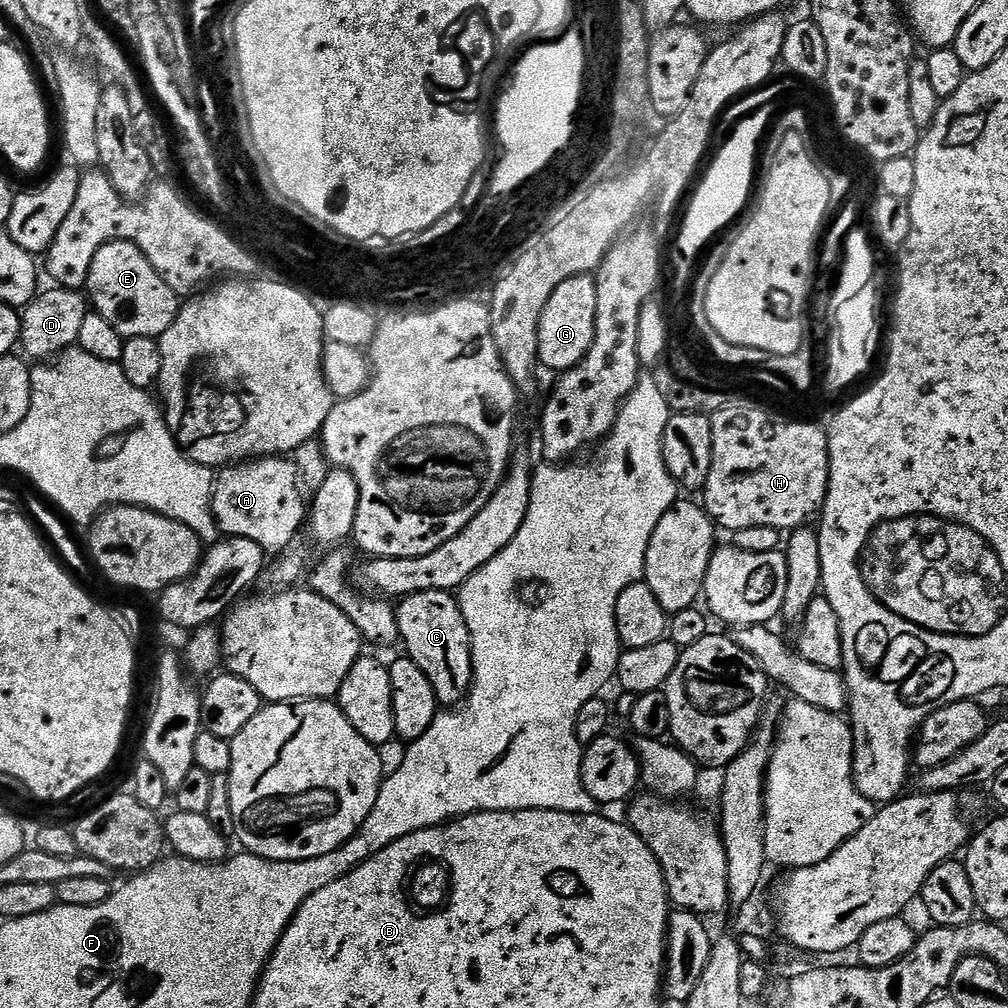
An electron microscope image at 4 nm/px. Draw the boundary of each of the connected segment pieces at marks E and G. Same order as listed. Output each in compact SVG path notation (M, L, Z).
M111 240L96 251L90 266L86 296L91 307L125 340L159 338L176 320L182 307L181 297L150 266L146 254L129 240Z
M591 275L566 278L554 294L550 294L550 302L546 302L546 310L542 310L542 318L538 326L539 363L544 364L555 374L569 372L590 350L596 333L596 315L598 314L598 290L596 281Z

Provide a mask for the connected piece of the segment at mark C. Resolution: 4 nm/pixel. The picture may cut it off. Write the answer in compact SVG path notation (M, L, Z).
M419 592L413 596L405 596L395 605L396 625L400 631L400 640L406 651L407 659L413 660L430 678L430 686L434 686L437 705L459 706L463 704L472 690L472 636L466 626L466 618L462 618L457 597L450 592Z

